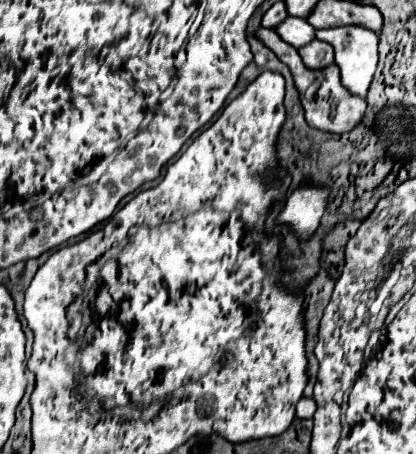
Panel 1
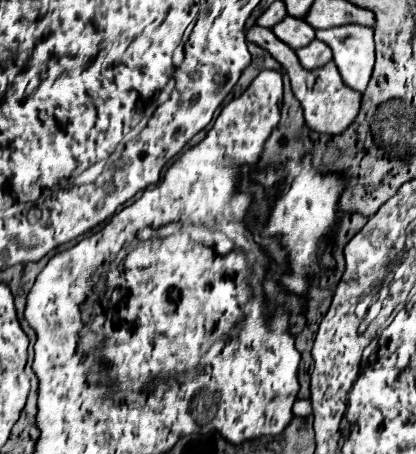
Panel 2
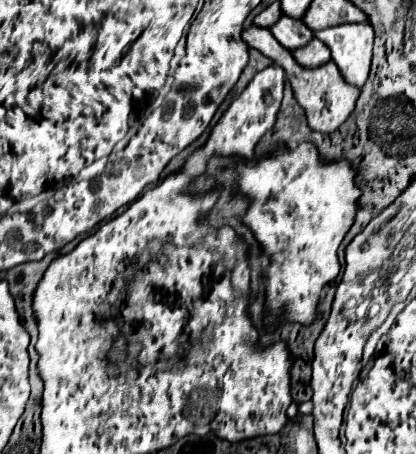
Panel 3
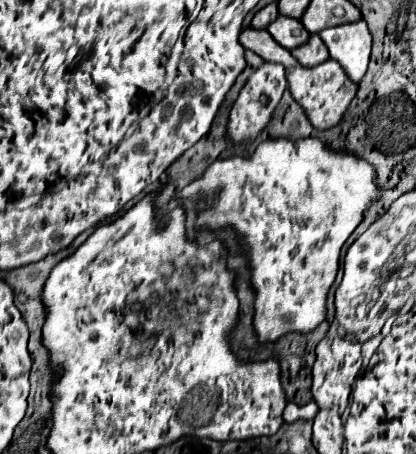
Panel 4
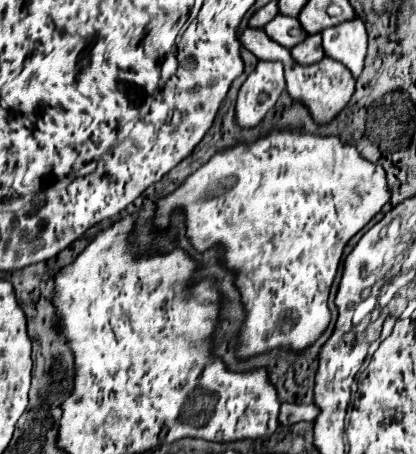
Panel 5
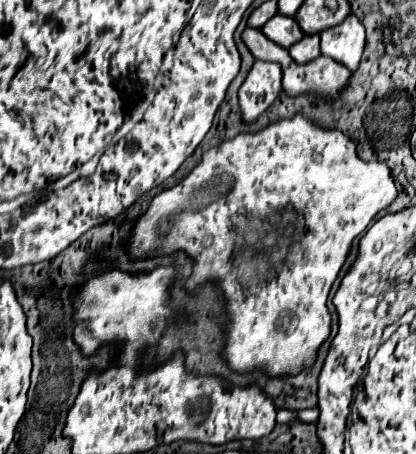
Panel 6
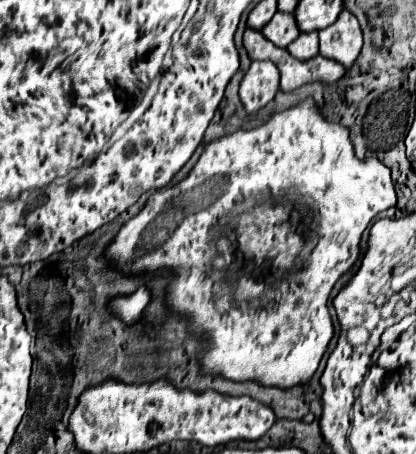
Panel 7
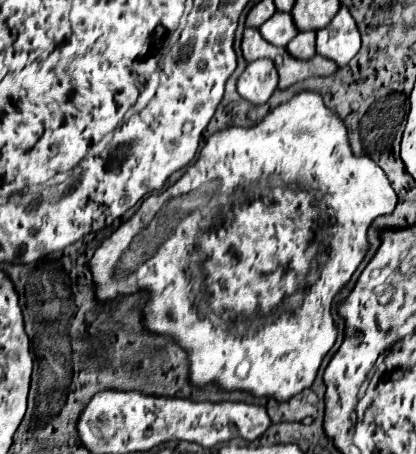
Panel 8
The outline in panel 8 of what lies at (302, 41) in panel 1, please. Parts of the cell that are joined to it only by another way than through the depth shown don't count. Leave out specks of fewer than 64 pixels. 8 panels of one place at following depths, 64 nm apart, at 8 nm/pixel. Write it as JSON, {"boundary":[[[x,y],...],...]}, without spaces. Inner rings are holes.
{"boundary":[[[276,12],[268,22],[262,24],[260,34],[274,46],[286,46],[296,34],[298,28],[294,24],[294,18],[286,12]]]}

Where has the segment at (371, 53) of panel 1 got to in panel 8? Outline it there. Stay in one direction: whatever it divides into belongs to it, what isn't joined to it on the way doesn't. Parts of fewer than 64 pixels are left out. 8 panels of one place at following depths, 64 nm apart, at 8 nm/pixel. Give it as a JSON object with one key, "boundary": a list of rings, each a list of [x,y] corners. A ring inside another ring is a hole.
{"boundary":[[[342,6],[334,20],[316,34],[316,52],[334,60],[338,66],[346,66],[360,50],[360,32],[346,6]]]}

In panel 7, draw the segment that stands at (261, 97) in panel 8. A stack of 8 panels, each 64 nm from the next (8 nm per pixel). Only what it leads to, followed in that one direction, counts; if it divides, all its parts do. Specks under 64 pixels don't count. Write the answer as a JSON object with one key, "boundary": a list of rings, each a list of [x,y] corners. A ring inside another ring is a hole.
{"boundary":[[[252,62],[240,82],[240,100],[248,114],[262,110],[280,90],[280,72],[272,62]]]}

